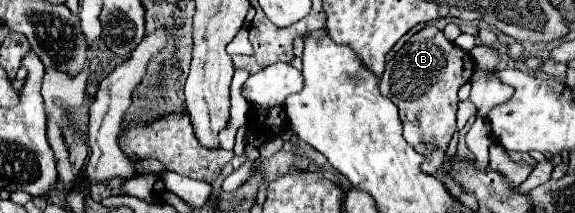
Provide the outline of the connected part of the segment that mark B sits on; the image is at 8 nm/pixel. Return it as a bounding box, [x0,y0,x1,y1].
[380,25,472,175]

